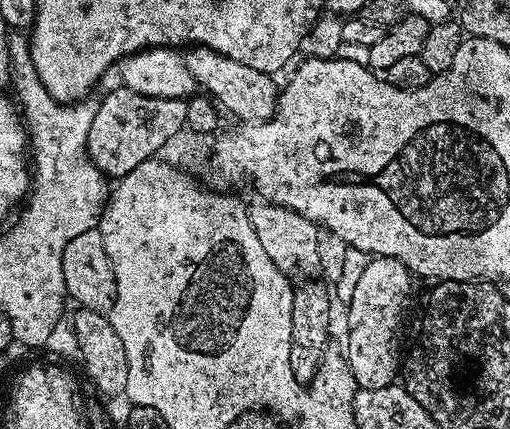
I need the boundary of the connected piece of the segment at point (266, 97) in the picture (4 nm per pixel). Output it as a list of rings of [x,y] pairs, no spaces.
[[[194,46],[185,53],[186,69],[195,85],[211,100],[215,101],[223,113],[231,112],[238,122],[261,122],[270,119],[278,106],[279,85],[274,85],[275,77],[268,72],[252,70],[244,62],[232,62],[216,50]]]

